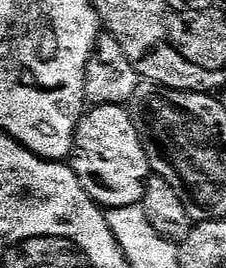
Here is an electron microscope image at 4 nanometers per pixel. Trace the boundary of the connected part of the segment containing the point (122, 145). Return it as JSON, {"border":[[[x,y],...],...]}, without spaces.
{"border":[[[117,103],[91,106],[78,123],[74,138],[74,171],[86,192],[103,209],[139,206],[145,200],[147,183],[152,176],[151,152],[135,116],[133,119],[126,110],[125,106]]]}

